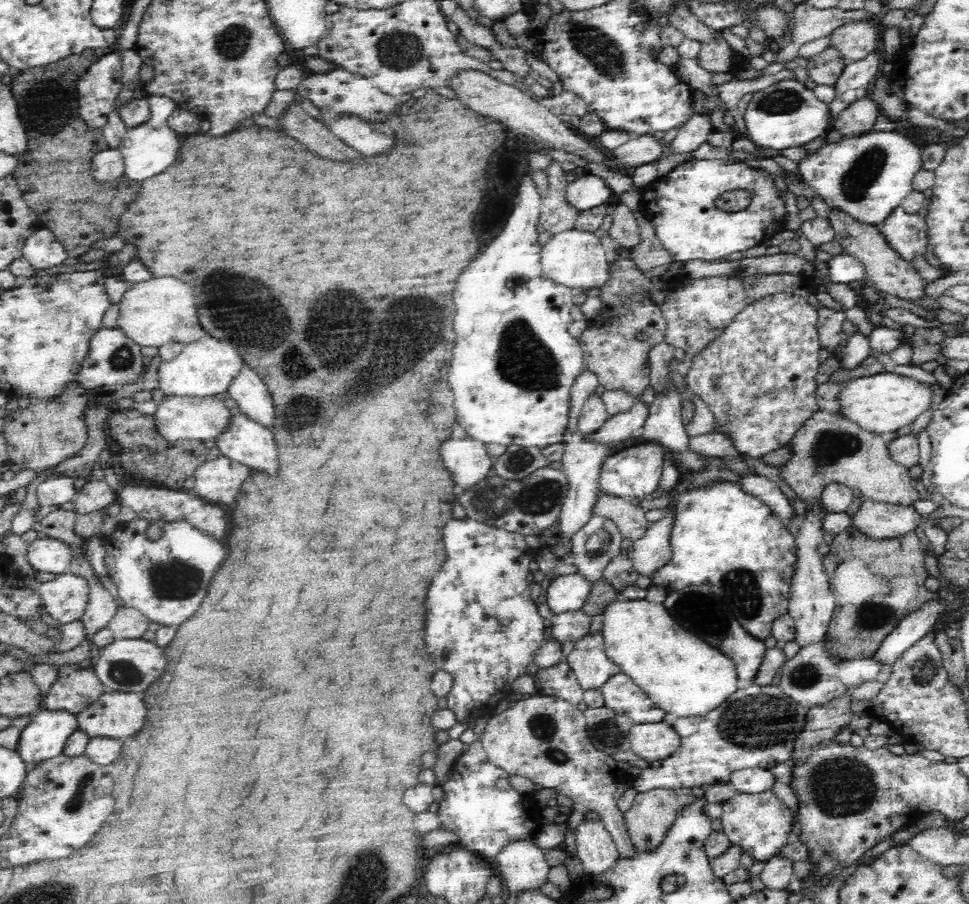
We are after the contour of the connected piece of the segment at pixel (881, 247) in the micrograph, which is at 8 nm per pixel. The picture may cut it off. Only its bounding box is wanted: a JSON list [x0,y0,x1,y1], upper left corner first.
[828,206,925,299]

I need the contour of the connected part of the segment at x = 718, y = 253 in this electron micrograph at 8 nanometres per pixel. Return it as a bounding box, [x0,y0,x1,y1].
[639,158,785,263]

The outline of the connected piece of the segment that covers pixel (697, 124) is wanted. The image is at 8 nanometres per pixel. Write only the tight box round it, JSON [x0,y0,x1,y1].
[668,113,714,154]

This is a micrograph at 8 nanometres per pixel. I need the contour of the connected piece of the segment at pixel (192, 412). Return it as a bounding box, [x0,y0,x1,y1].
[152,396,230,445]

